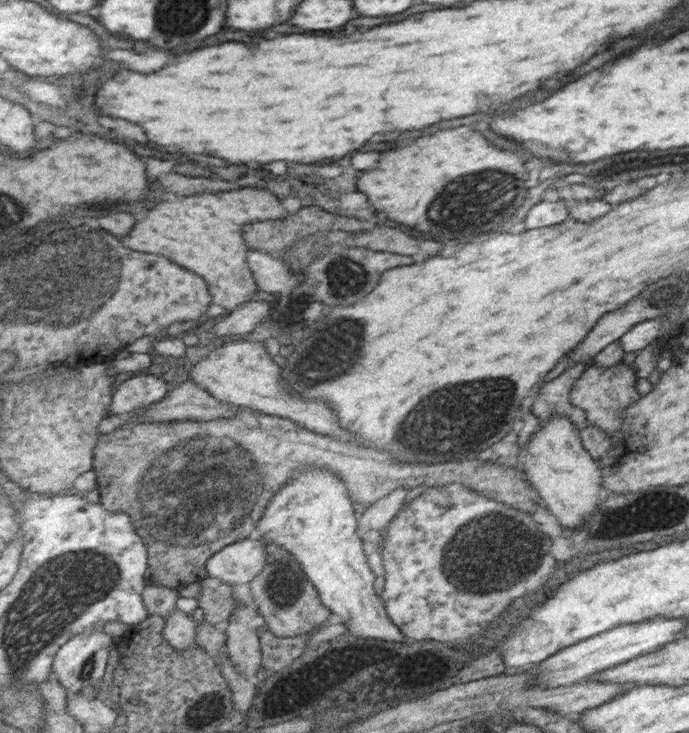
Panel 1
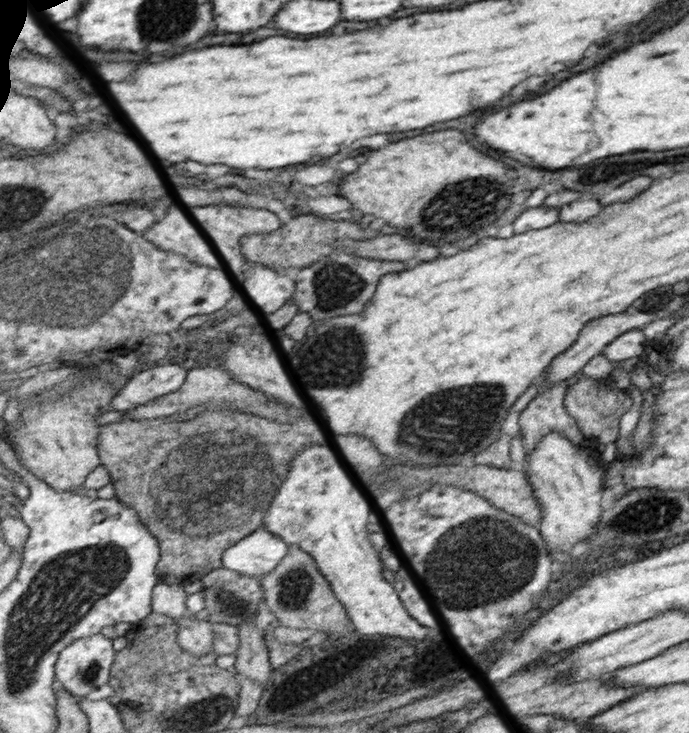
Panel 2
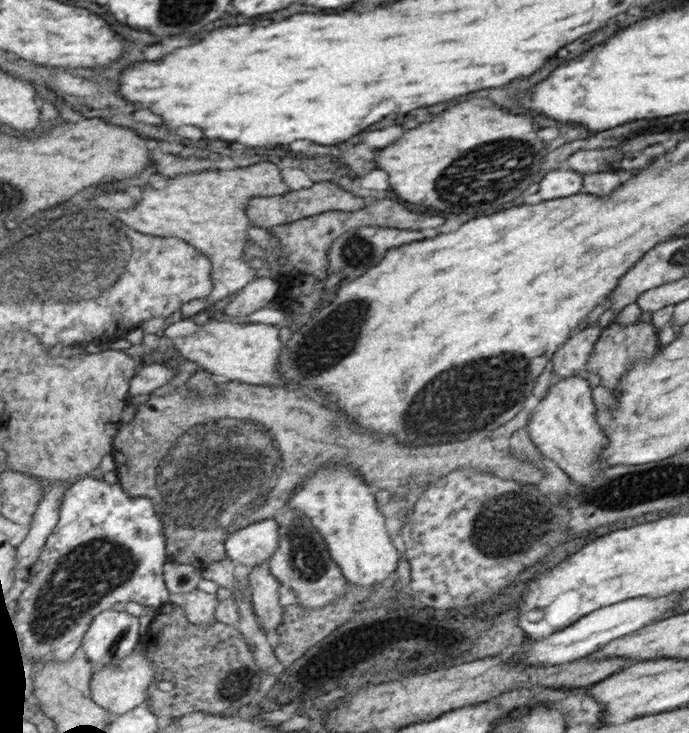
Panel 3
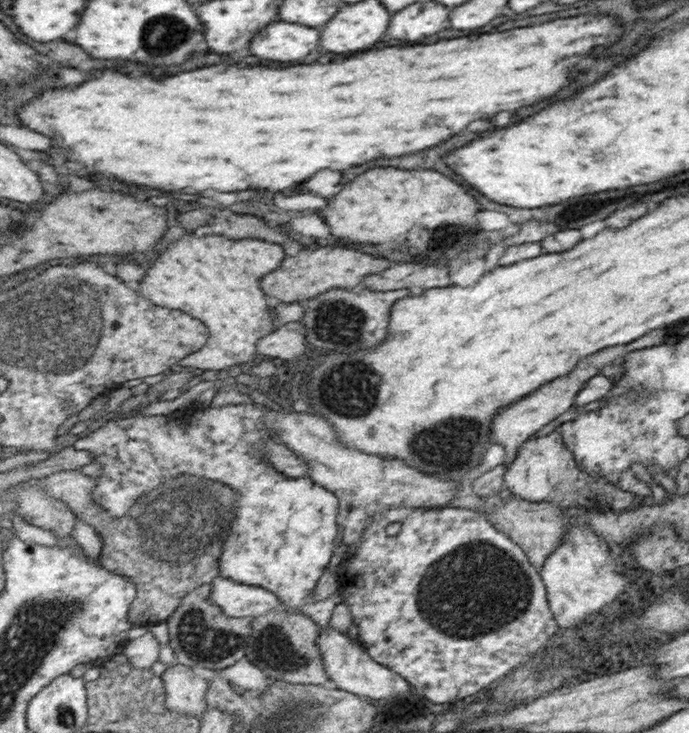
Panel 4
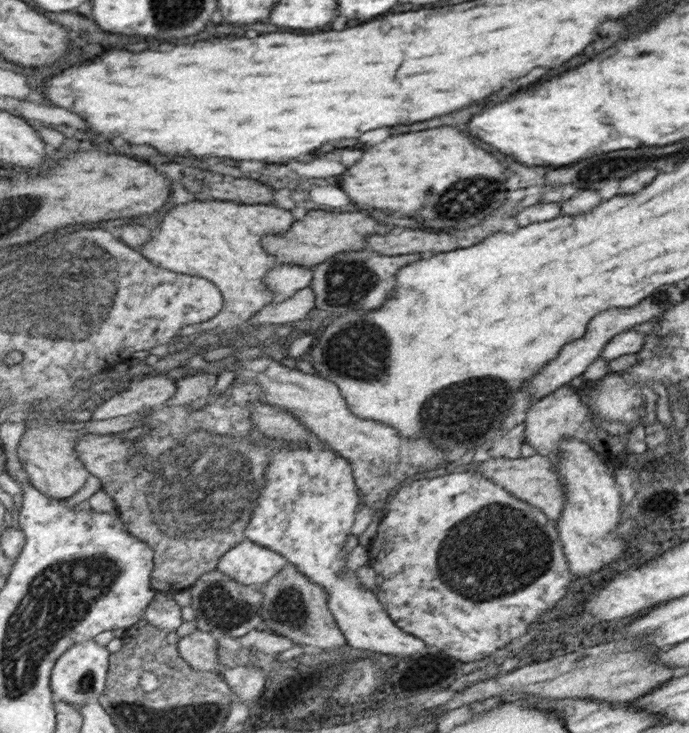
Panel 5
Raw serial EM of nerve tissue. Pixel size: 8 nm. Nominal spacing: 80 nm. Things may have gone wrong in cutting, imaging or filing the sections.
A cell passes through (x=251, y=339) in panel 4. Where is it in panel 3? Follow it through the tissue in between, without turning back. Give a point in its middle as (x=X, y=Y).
(x=209, y=210)

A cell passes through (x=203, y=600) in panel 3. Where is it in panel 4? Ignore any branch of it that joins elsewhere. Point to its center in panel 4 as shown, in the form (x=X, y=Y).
(x=187, y=693)

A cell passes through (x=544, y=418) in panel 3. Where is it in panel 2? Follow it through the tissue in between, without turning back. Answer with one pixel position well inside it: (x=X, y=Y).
(x=569, y=490)

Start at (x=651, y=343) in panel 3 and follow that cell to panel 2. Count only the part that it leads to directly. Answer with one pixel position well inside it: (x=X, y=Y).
(x=596, y=406)

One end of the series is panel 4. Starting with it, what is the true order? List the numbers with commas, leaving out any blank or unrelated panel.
4, 5, 2, 1, 3

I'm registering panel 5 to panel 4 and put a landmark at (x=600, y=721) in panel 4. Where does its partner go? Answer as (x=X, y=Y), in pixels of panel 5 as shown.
(x=624, y=680)

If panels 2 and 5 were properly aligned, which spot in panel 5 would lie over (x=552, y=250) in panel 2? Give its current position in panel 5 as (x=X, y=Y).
(x=559, y=245)

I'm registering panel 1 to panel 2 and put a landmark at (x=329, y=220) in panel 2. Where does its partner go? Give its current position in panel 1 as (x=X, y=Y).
(x=338, y=214)

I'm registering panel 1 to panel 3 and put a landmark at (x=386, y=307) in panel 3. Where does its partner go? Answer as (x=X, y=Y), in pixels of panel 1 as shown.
(x=372, y=331)

